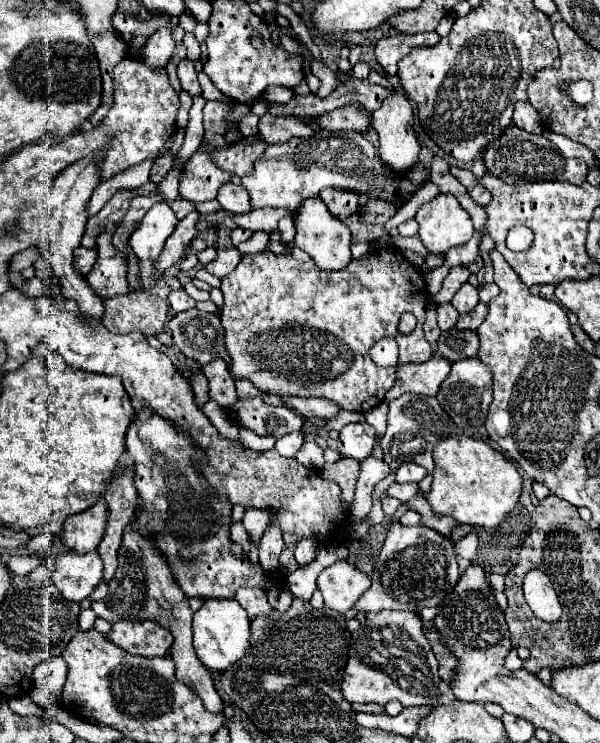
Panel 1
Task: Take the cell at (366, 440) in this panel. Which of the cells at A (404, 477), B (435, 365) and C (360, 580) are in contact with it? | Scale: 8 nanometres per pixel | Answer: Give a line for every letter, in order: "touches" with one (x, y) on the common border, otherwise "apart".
A: apart
B: apart
C: apart

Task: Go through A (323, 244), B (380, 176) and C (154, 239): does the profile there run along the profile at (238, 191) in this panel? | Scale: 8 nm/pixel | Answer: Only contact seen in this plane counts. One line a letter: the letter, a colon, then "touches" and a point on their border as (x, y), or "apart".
A: apart
B: touches (248, 195)
C: apart

